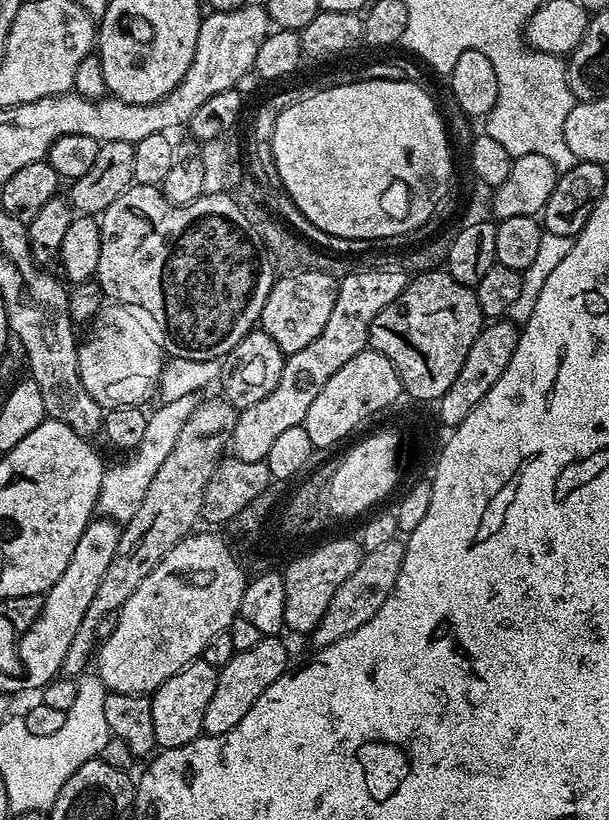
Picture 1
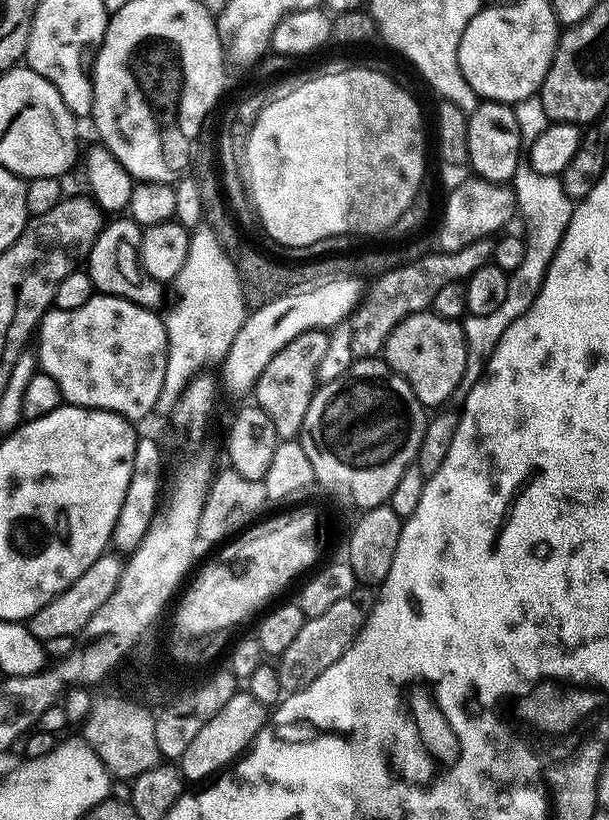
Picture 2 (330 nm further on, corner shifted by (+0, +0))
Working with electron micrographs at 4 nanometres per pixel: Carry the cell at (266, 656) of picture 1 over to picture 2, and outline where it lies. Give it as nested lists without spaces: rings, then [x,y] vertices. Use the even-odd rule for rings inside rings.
[[[237,690],[230,702],[226,702],[226,706],[222,706],[222,710],[218,710],[218,714],[214,714],[214,718],[210,718],[210,722],[206,722],[202,730],[198,730],[198,735],[191,740],[190,747],[181,754],[178,767],[185,781],[207,781],[225,771],[247,752],[252,739],[264,729],[269,719],[269,709],[262,702],[258,702],[258,698],[254,698],[246,690]]]

